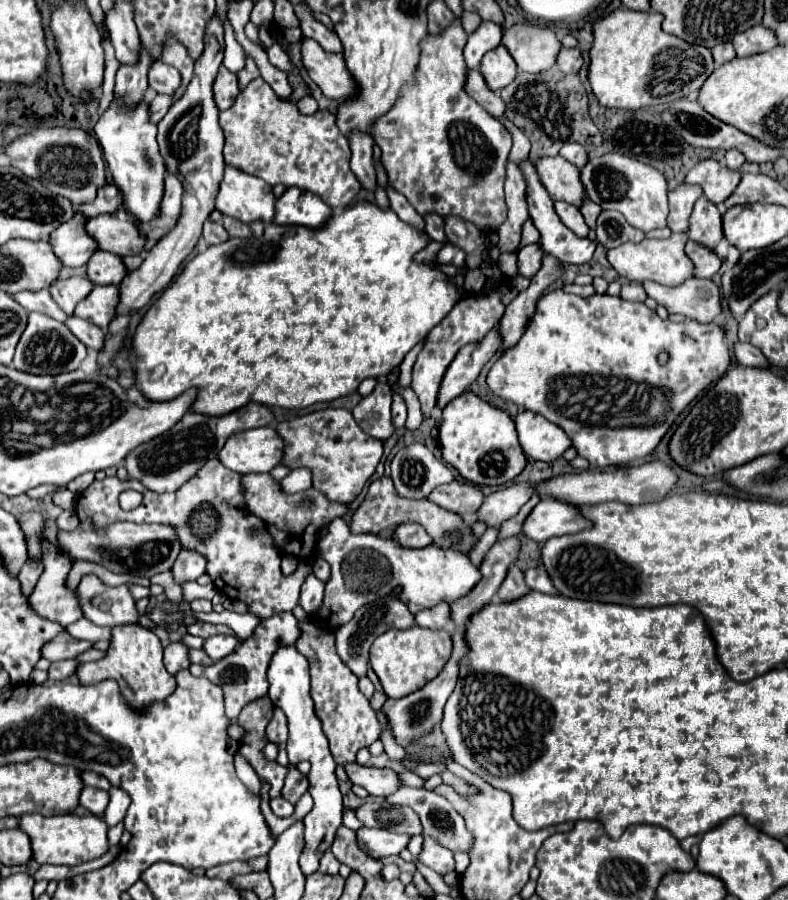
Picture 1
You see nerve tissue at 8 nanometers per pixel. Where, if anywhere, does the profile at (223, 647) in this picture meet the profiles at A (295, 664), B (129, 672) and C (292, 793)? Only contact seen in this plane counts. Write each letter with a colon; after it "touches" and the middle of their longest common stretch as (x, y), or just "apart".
A: apart
B: apart
C: apart

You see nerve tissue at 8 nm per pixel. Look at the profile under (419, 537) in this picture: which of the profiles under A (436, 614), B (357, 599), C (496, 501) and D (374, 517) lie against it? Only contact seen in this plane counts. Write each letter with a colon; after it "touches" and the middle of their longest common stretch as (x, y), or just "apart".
A: apart
B: touches (410, 546)
C: apart
D: touches (422, 526)

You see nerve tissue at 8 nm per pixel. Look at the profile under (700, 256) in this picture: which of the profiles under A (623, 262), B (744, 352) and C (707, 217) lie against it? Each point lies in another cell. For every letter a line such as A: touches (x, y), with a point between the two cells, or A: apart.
A: touches (688, 258)
B: apart
C: touches (701, 245)

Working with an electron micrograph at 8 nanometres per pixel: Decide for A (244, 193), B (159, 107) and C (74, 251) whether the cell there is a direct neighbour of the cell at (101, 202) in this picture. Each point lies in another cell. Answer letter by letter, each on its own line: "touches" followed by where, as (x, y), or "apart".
A: apart
B: apart
C: touches (82, 214)

